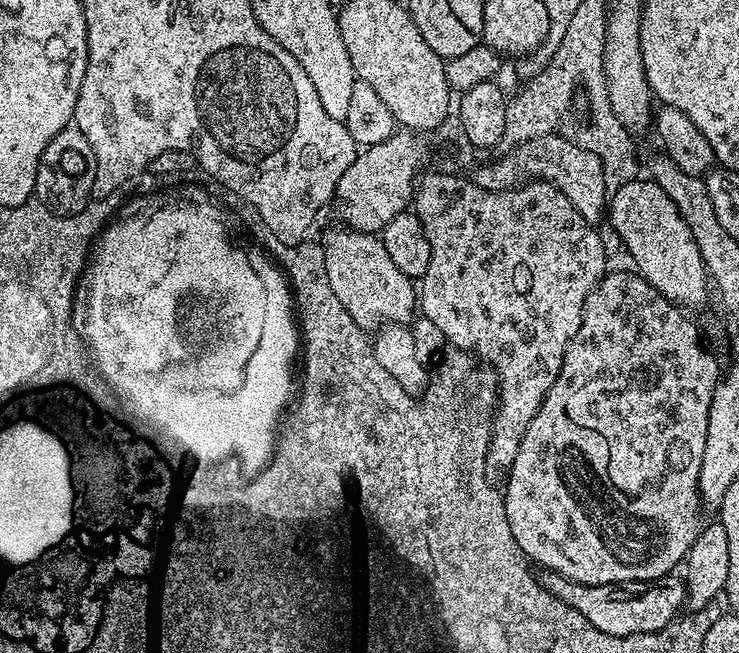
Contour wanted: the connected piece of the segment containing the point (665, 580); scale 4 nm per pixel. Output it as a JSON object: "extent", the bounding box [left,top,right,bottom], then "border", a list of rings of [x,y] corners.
{"extent":[539,570,686,636],"border":[[[551,570],[539,573],[540,585],[554,594],[579,616],[584,616],[590,626],[602,630],[602,634],[633,636],[660,632],[667,624],[673,623],[686,608],[686,584],[679,575],[659,576],[656,580],[631,580],[621,584],[583,584],[568,580]]]}

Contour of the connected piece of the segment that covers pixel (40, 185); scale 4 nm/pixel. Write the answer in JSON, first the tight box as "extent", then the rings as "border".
{"extent":[35,126,96,214],"border":[[[75,126],[63,128],[54,134],[46,146],[36,171],[35,195],[41,204],[59,214],[71,214],[82,210],[93,199],[92,187],[96,177],[96,159],[86,134]]]}

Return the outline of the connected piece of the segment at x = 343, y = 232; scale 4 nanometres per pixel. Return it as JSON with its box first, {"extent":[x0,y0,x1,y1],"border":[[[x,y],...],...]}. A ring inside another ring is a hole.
{"extent":[322,227,418,334],"border":[[[339,227],[330,229],[322,241],[326,278],[330,278],[330,287],[338,302],[346,306],[350,318],[368,334],[385,324],[411,325],[418,312],[418,288],[413,277],[402,274],[402,270],[394,266],[379,235]]]}

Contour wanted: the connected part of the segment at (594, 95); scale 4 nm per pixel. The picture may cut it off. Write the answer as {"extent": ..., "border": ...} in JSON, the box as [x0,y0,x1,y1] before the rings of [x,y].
{"extent":[505,14,637,185],"border":[[[577,14],[570,18],[570,28],[567,34],[558,42],[558,50],[554,58],[550,58],[550,66],[546,66],[543,76],[537,76],[534,83],[523,85],[524,89],[508,101],[506,110],[505,137],[513,145],[526,142],[535,136],[551,136],[564,120],[564,115],[572,108],[572,99],[576,96],[576,83],[584,83],[584,92],[588,95],[588,108],[592,111],[592,141],[591,147],[598,154],[604,167],[604,175],[609,185],[629,184],[637,179],[636,152],[628,141],[629,129],[618,122],[611,109],[610,94],[607,93],[607,78],[603,72],[605,21],[598,18],[589,26],[583,20],[583,15]]]}

